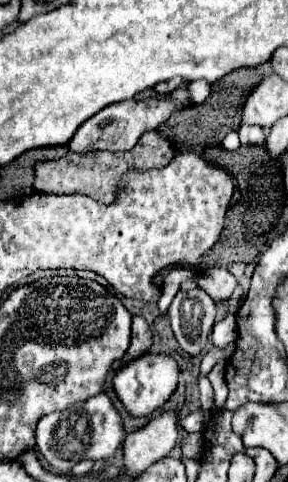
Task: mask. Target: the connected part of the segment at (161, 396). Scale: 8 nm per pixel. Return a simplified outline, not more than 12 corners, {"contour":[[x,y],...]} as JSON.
{"contour":[[143,353],[113,387],[133,417],[161,407],[177,389],[179,365]]}

